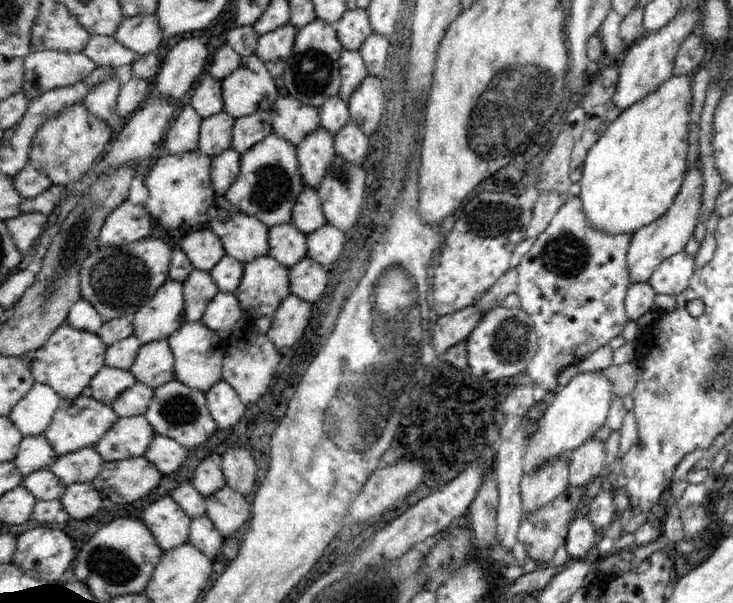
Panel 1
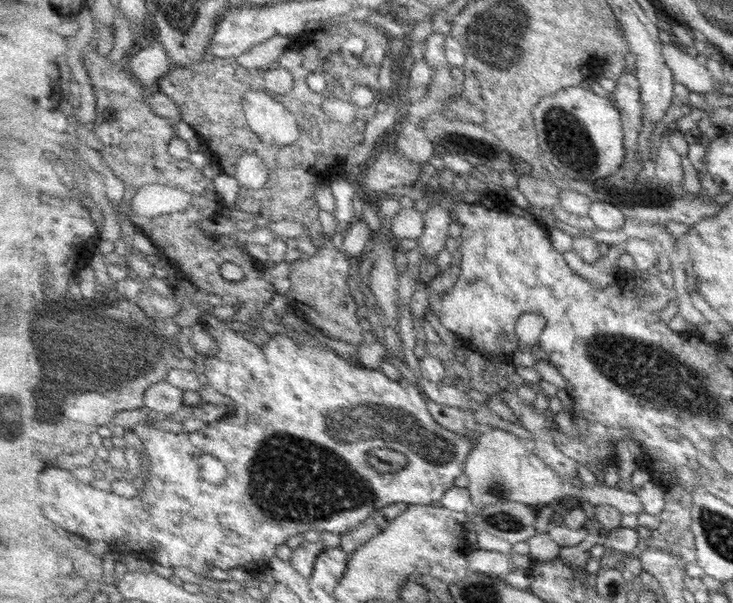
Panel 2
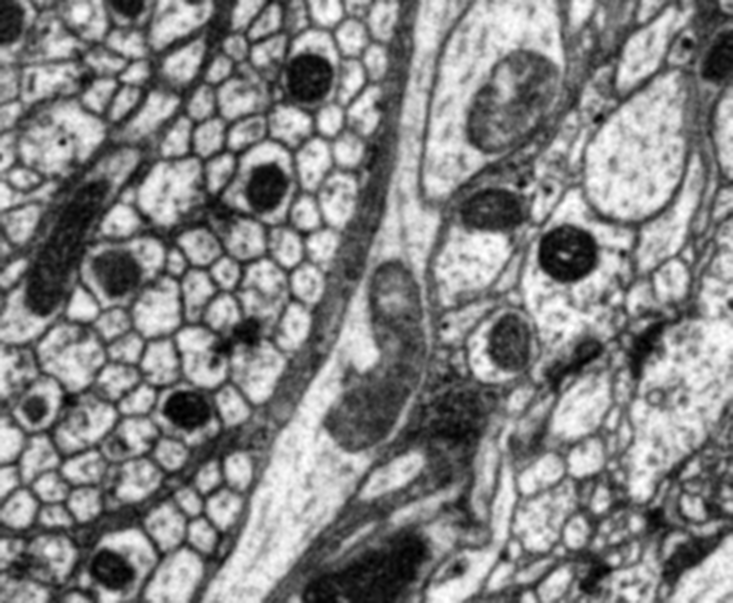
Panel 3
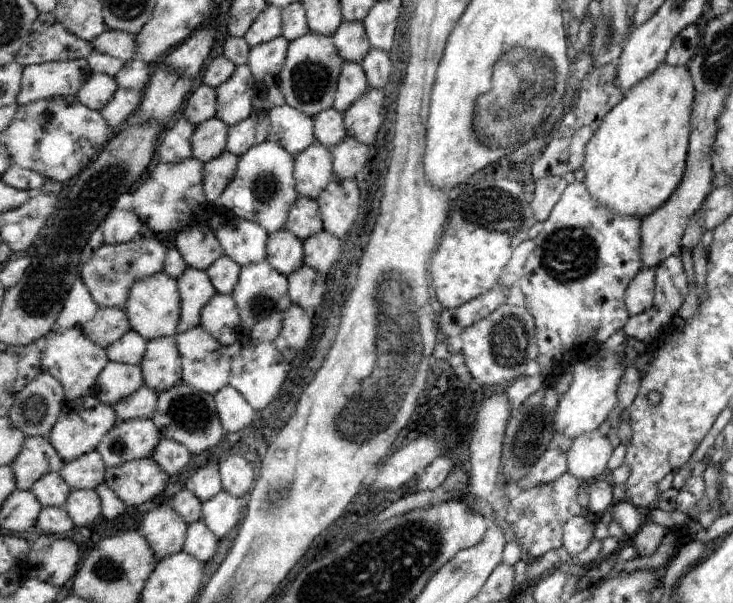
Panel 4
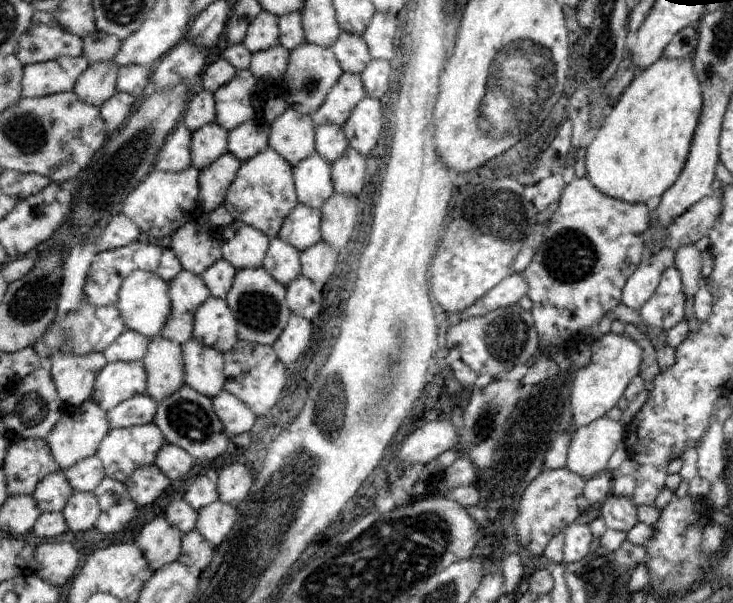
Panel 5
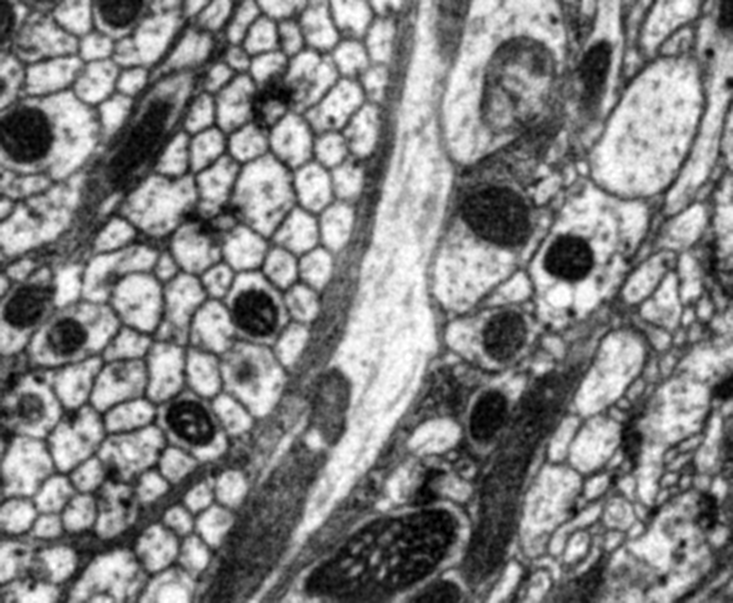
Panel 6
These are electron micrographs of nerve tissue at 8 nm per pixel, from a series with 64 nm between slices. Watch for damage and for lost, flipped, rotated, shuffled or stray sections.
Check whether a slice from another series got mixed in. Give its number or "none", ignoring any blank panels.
2

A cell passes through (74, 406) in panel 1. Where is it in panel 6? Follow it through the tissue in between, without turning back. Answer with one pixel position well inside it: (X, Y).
(81, 434)

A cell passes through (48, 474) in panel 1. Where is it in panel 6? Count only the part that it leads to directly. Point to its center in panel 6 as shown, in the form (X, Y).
(54, 498)

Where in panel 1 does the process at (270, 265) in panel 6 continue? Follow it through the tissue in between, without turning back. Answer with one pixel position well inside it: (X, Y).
(287, 244)

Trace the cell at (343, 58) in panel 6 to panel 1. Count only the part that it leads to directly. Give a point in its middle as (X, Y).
(355, 28)

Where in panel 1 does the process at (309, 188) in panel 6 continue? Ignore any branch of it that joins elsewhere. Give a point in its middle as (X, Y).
(316, 154)

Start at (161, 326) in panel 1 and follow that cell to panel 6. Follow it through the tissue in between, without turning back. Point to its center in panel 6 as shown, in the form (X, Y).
(139, 300)

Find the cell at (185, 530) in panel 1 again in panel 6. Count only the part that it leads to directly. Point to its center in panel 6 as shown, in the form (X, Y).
(158, 548)

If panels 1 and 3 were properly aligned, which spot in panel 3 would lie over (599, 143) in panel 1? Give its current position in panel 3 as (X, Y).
(597, 139)

